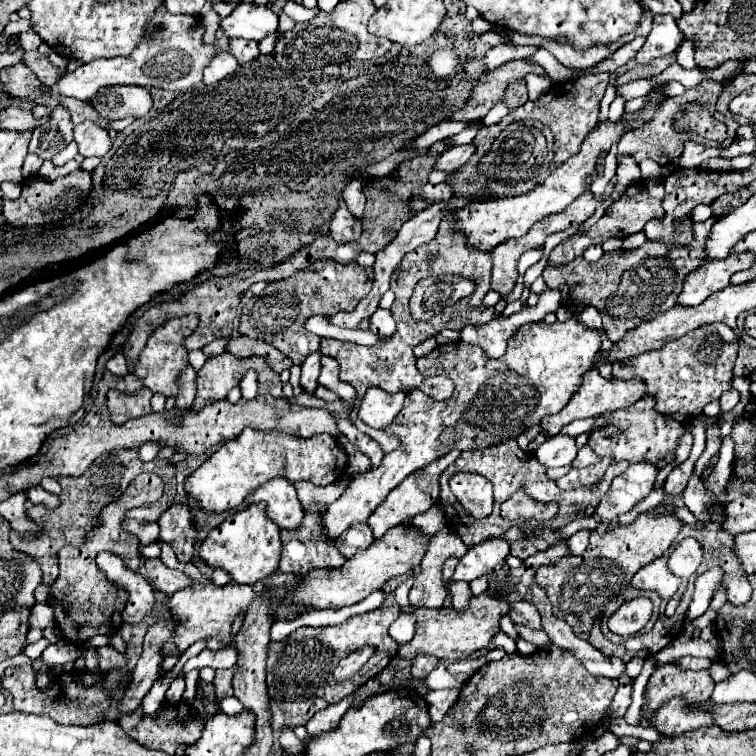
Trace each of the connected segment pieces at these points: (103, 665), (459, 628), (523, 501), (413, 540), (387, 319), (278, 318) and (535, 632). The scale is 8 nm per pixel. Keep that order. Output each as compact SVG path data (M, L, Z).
M109 645L97 647L97 657L99 657L99 669L101 671L109 671L109 669L117 669L117 667L123 667L125 665L125 655L117 653Z
M487 591L473 597L465 611L455 611L455 609L447 609L447 607L441 607L441 609L413 607L411 613L417 619L415 637L409 643L399 645L397 655L407 661L411 661L419 653L433 655L437 659L447 659L447 661L465 659L473 651L489 647L493 635L499 631L499 615L507 613L507 611L509 611L507 601L503 601L503 597L487 597Z
M517 489L503 505L501 515L507 521L525 521L525 519L537 519L547 521L557 515L557 503L539 503L533 497L525 493L525 489Z
M409 523L397 525L395 529L389 529L381 539L375 539L369 549L357 553L353 559L347 559L343 567L333 569L329 575L323 569L309 571L303 577L299 591L295 593L295 601L303 605L313 605L315 609L339 609L345 605L359 603L373 591L381 591L381 587L389 579L399 577L417 567L423 559L423 553L427 553L427 545L429 537L423 535L417 527Z
M377 309L371 319L369 319L369 331L375 333L375 335L383 335L383 337L389 337L395 333L395 319L391 315L391 311L387 309Z
M319 259L315 263L311 263L307 269L301 269L297 271L295 275L291 275L289 279L283 279L283 281L271 281L263 293L259 297L251 297L245 305L243 305L243 313L241 313L241 325L239 325L239 331L241 335L247 335L247 337L255 337L255 339L263 339L267 343L271 343L273 347L277 347L279 351L283 351L293 363L303 363L305 357L311 353L311 351L317 351L319 349L319 337L313 337L313 335L307 335L305 327L303 327L303 321L311 315L331 315L331 313L337 313L337 311L353 311L355 305L371 291L373 287L373 279L375 279L375 271L373 267L361 267L357 263L347 263L347 265L341 265L333 259Z
M515 625L517 627L517 633L525 639L525 641L529 641L529 643L533 643L533 645L537 645L539 649L545 649L545 647L549 647L551 645L551 641L549 641L549 637L547 637L547 633L543 633L541 629L531 629L531 627L527 627L527 625Z

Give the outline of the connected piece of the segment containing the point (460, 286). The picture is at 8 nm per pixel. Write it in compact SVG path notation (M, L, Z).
M447 275L447 277L441 277L441 279L443 279L443 281L449 281L449 283L455 287L455 293L453 293L453 297L451 297L447 303L453 303L453 301L457 301L457 299L467 297L467 295L471 295L471 293L473 293L475 283L473 283L471 279L455 277L455 275Z

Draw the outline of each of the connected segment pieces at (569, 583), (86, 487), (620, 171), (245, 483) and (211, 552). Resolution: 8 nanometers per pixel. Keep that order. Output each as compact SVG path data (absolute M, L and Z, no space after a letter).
M671 503L657 505L655 509L637 515L637 519L629 525L619 525L603 535L593 531L591 543L583 555L565 555L555 565L541 565L535 571L535 581L539 581L545 589L555 617L563 619L577 637L589 639L591 627L599 617L605 621L621 603L645 593L633 589L633 575L649 561L663 555L683 525L685 523L675 515L675 507Z
M129 449L129 451L111 453L107 457L99 457L91 465L91 469L83 473L83 477L61 477L59 485L63 491L59 495L59 507L47 509L43 503L39 503L27 511L27 517L31 517L37 525L43 525L43 533L39 533L39 537L19 537L15 531L11 531L11 539L9 539L11 545L17 551L25 551L31 557L35 557L43 569L43 583L53 583L59 575L57 551L65 543L81 543L85 533L93 529L93 525L97 523L101 507L105 503L115 501L115 497L119 497L127 489L133 475L139 475L143 471L149 471L147 463L141 463L137 451Z
M621 155L617 159L617 185L611 193L613 197L613 203L621 199L621 195L625 193L625 189L631 185L631 183L637 183L641 179L641 171L639 171L639 163L635 161L635 157L631 155Z
M243 429L243 433L231 441L225 441L187 481L185 481L185 491L195 497L205 511L227 511L227 509L237 509L243 505L247 493L255 491L259 485L275 479L275 477L285 477L289 481L311 481L313 485L329 485L337 481L339 477L345 475L347 467L347 455L341 449L341 445L327 433L315 435L309 439L301 437L291 437L287 433L259 433L255 429Z
M249 505L243 511L231 513L215 527L201 543L199 557L211 567L223 567L235 583L253 585L259 579L277 573L281 553L281 529L267 517L265 505Z

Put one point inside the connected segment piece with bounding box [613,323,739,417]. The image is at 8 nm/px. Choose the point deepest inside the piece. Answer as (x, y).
(688, 373)

